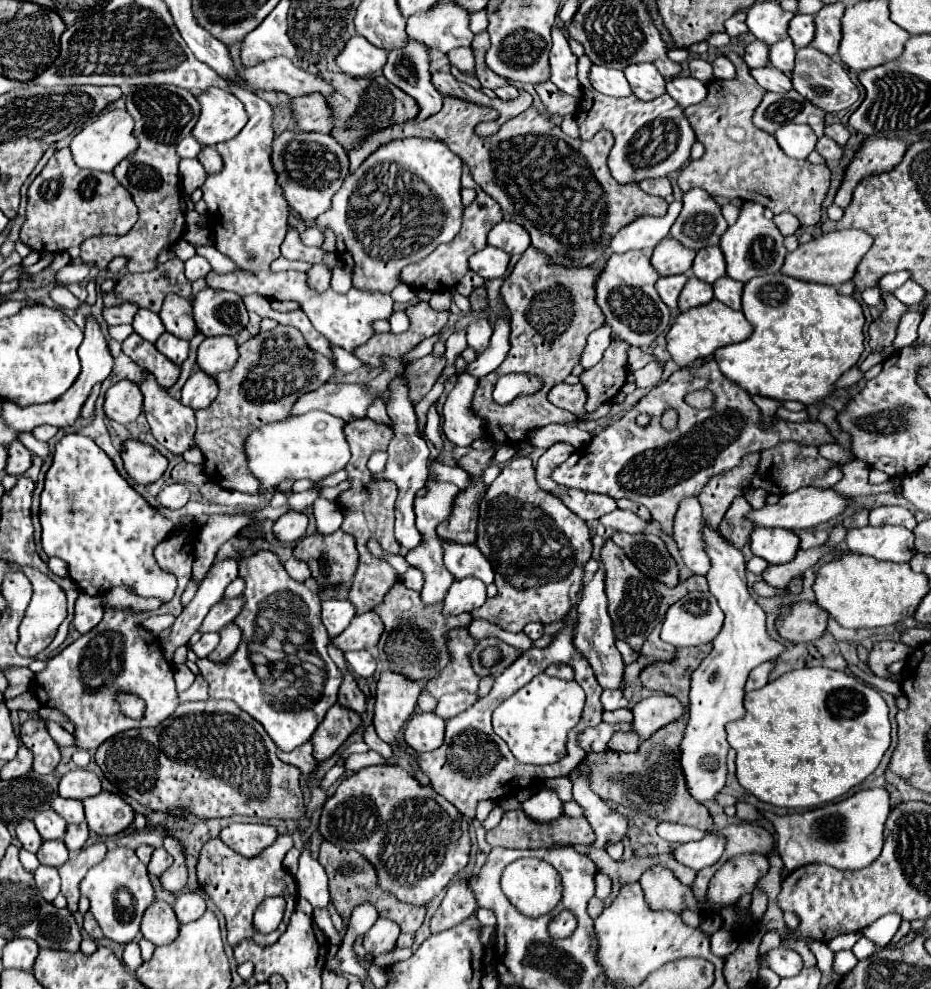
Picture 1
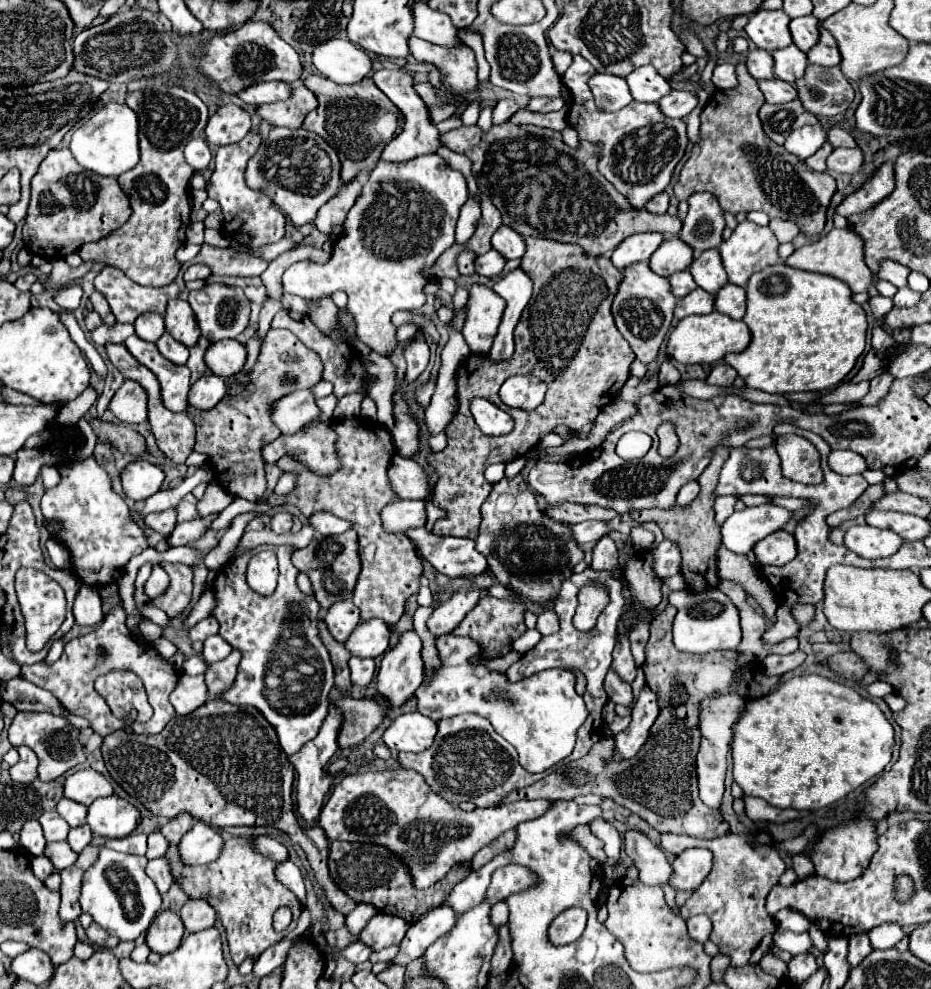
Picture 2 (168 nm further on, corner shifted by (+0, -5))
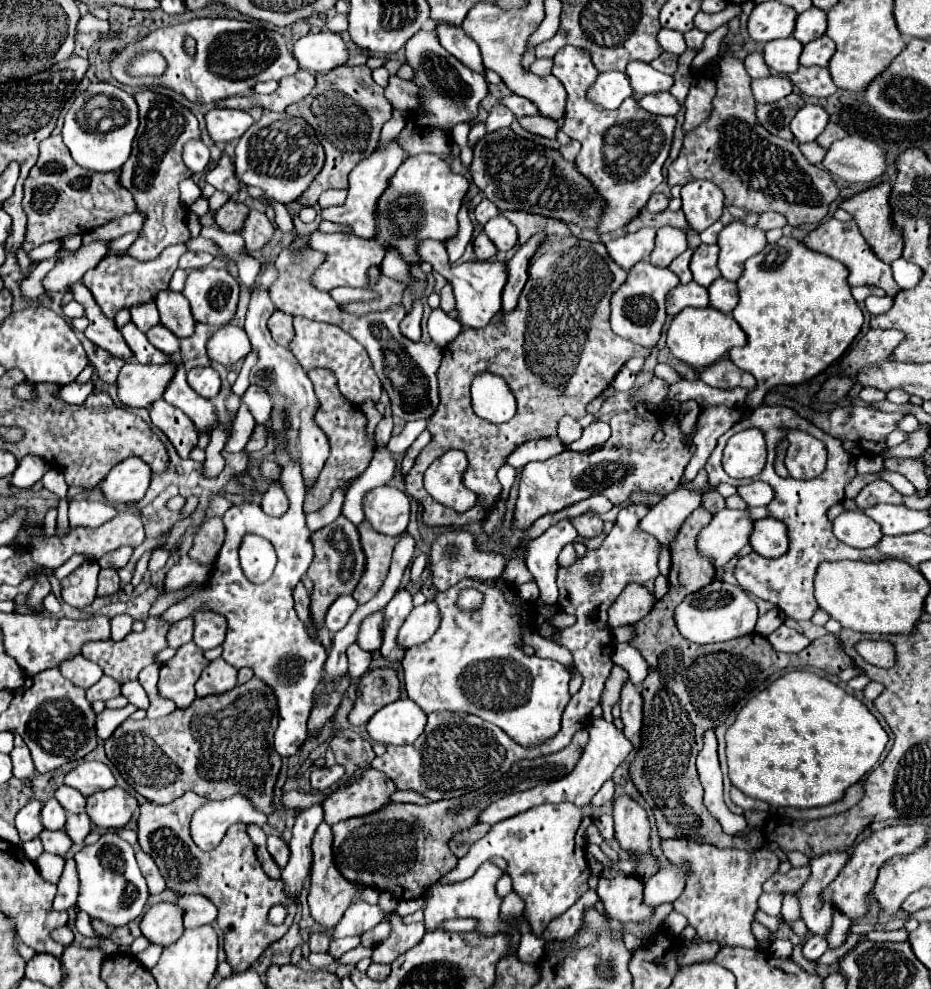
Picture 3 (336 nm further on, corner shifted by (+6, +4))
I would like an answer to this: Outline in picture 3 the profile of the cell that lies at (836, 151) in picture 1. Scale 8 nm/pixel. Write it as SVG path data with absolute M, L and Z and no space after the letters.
M860 136L836 140L822 166L846 182L874 182L886 170L886 152Z

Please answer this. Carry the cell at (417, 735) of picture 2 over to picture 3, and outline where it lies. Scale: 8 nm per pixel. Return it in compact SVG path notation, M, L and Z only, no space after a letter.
M400 698L384 708L380 708L366 730L374 742L380 744L412 744L424 732L426 714L410 698Z

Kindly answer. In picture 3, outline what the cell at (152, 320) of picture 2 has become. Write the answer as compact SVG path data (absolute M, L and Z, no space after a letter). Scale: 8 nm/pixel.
M154 302L132 306L130 314L132 314L132 322L142 332L148 332L152 326L156 326L160 322L160 316L158 316L158 310L156 310L156 304Z

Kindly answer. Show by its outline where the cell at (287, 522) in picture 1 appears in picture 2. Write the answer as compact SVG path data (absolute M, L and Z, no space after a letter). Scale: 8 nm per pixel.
M276 511L272 515L272 521L270 521L270 527L274 533L286 533L292 529L292 515L288 511Z

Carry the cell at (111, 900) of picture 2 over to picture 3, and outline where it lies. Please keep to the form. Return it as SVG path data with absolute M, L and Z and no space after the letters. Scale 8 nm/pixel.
M116 832L102 834L102 838L96 844L84 846L74 856L80 876L80 896L78 896L78 908L86 912L90 918L98 918L106 922L108 926L126 926L128 922L136 920L148 900L148 886L146 880L136 864L134 848L122 840Z

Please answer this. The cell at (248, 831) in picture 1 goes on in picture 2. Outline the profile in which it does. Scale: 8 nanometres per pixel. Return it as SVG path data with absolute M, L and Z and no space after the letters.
M256 837L254 843L256 843L256 849L258 849L264 857L274 859L274 861L278 861L278 863L288 861L288 849L286 849L282 843L278 843L276 839L272 839L272 837Z

